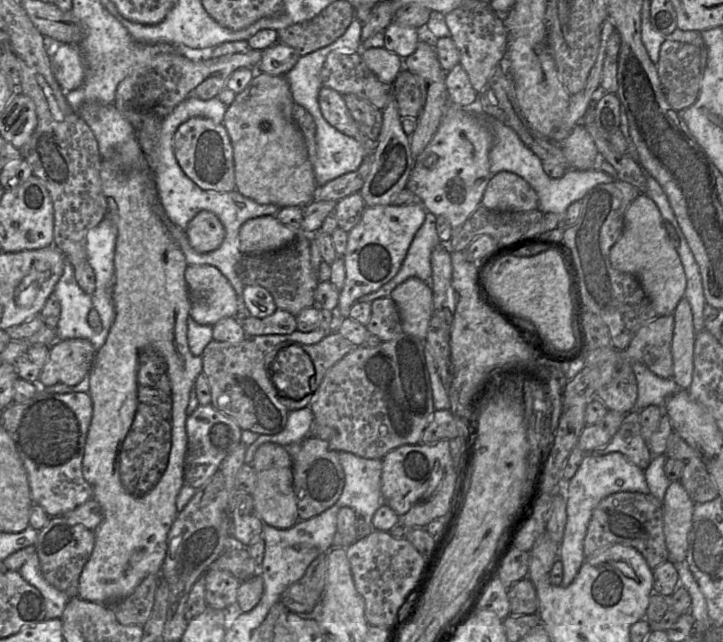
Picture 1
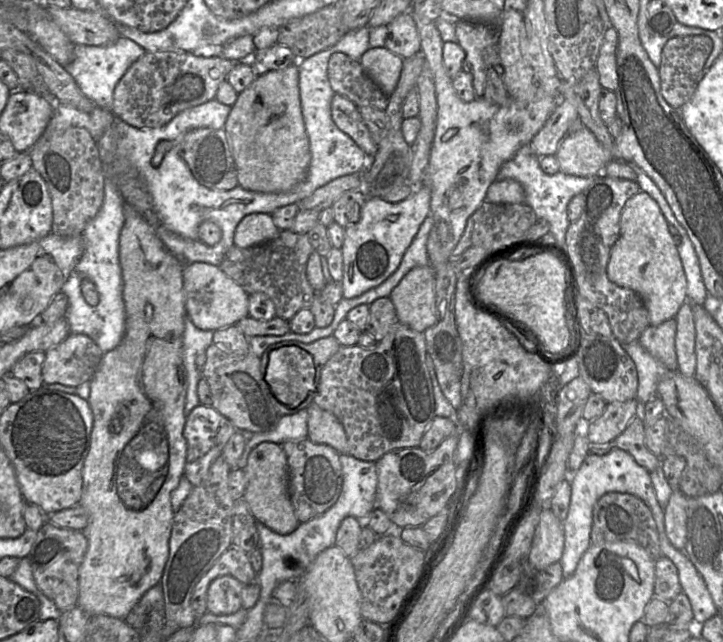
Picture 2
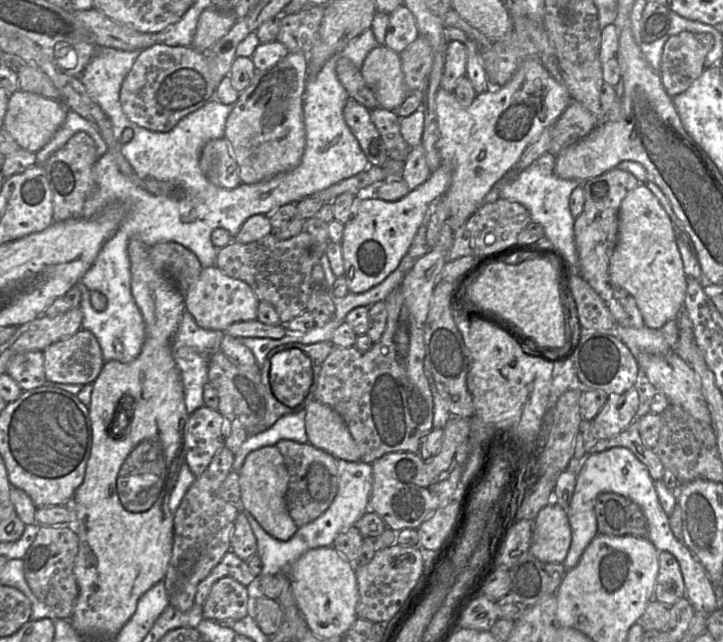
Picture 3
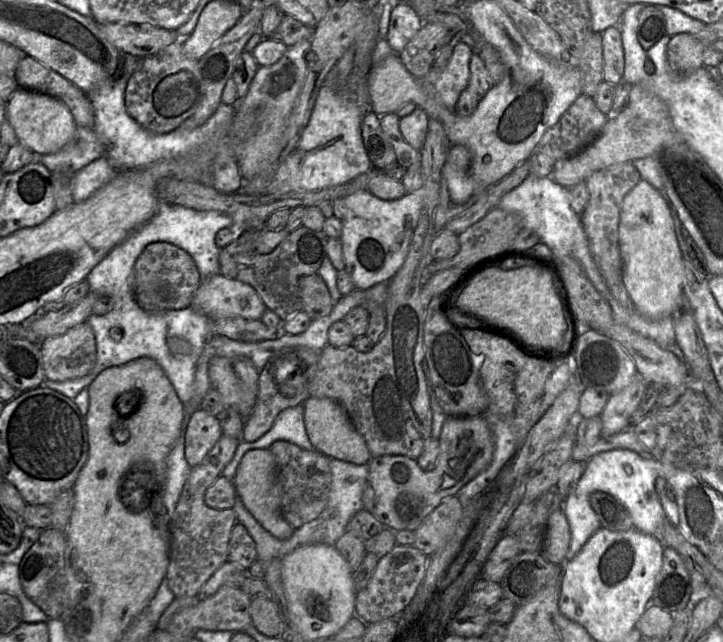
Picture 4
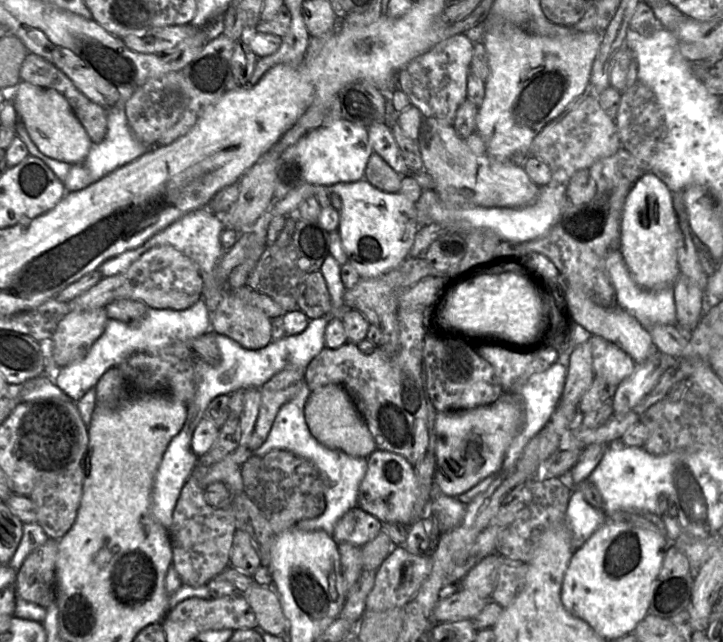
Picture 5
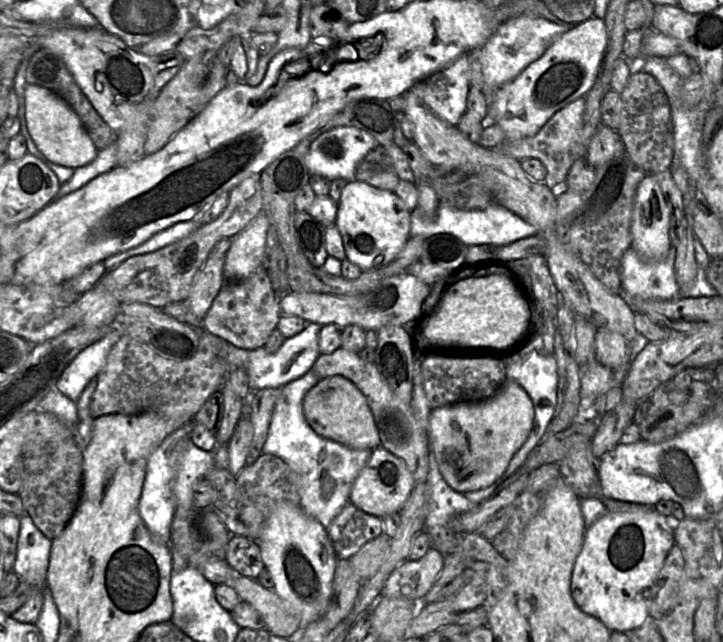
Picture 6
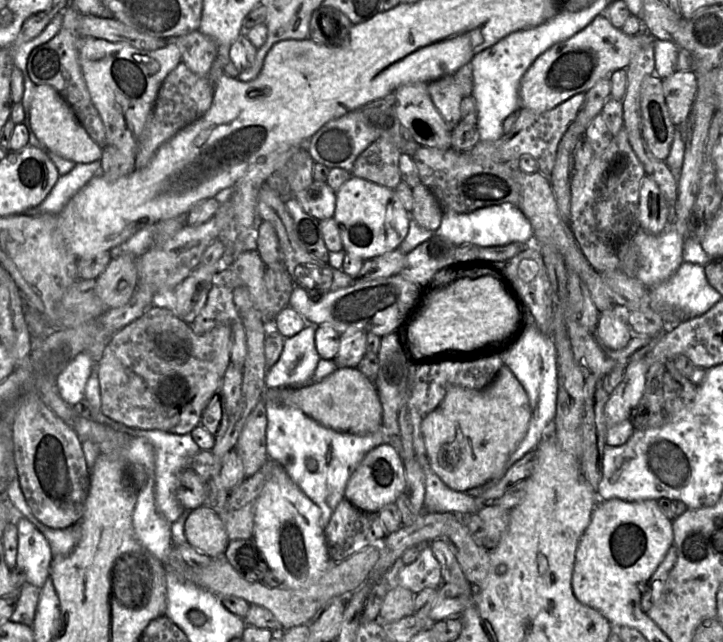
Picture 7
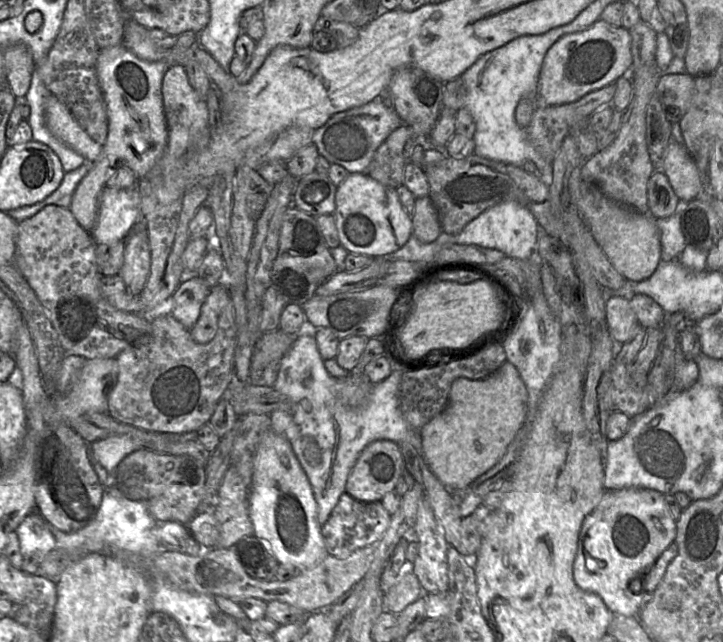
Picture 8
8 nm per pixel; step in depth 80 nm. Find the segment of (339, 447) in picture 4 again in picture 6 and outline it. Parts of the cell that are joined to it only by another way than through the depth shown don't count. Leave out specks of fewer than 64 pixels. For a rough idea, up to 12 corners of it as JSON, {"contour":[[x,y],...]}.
{"contour":[[349,379],[320,380],[303,413],[321,437],[357,450],[380,439]]}

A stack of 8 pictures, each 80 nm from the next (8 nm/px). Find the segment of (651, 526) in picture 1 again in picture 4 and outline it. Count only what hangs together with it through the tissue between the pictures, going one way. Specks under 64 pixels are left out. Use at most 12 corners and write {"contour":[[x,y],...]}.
{"contour":[[601,491],[589,501],[602,528],[635,529],[628,509]]}

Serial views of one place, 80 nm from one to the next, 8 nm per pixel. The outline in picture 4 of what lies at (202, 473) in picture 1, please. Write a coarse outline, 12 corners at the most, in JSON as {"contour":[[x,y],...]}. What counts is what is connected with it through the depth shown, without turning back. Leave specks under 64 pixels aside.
{"contour":[[202,408],[185,430],[185,457],[198,465],[222,435],[220,417]]}

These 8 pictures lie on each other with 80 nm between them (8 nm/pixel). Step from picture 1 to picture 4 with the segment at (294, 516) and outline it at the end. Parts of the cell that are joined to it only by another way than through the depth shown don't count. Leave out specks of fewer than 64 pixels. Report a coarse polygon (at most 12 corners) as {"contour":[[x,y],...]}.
{"contour":[[270,449],[247,451],[233,481],[237,495],[280,540],[294,528],[281,514]]}

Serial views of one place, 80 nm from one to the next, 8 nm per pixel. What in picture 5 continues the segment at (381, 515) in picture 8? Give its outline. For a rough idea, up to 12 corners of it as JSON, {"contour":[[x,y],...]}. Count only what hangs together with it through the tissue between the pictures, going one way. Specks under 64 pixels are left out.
{"contour":[[360,507],[346,512],[332,533],[337,544],[358,547],[383,523]]}

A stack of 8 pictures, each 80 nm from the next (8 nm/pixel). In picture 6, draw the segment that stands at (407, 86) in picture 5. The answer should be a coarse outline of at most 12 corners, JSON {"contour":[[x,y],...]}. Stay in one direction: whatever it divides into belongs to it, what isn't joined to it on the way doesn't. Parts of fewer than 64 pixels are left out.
{"contour":[[468,54],[416,82],[414,92],[456,126],[466,112]]}

